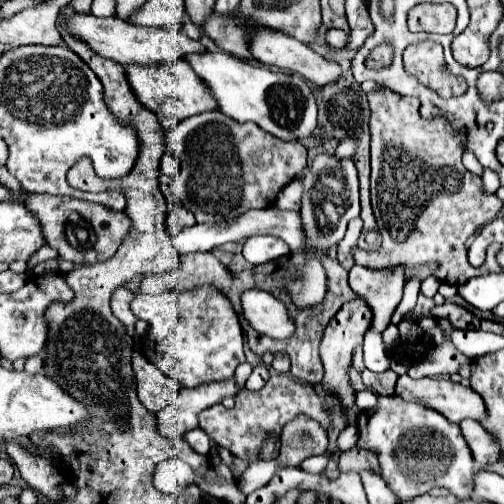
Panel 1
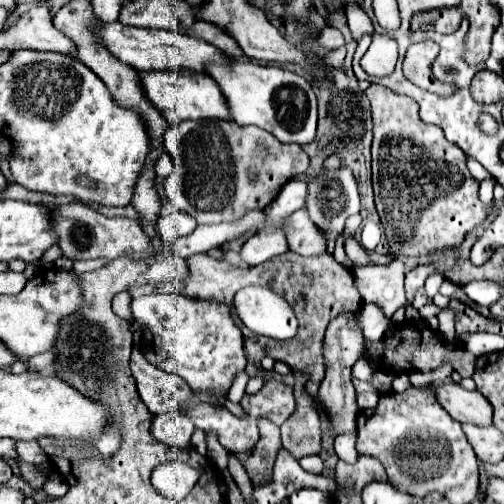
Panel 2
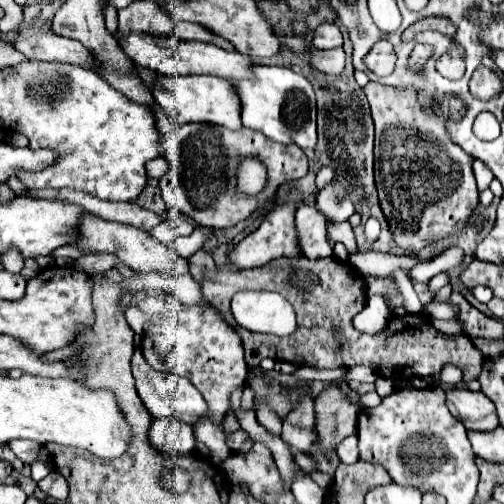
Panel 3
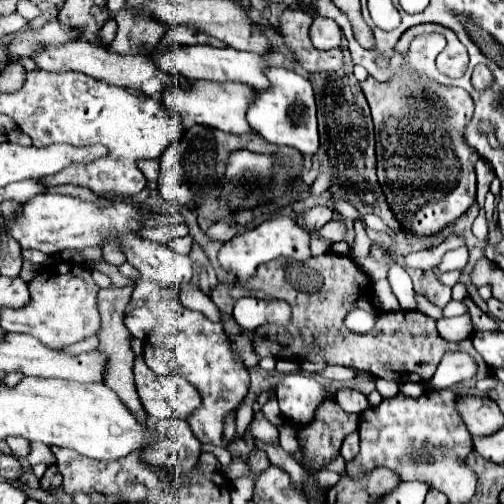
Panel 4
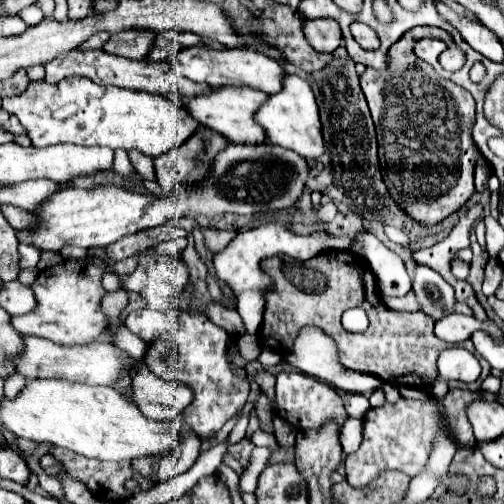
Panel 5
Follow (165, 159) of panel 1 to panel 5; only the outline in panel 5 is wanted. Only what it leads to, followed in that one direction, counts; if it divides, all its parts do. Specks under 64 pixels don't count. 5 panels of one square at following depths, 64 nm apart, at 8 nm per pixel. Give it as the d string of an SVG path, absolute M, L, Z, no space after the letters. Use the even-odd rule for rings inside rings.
M132 150L128 156L130 156L130 162L132 162L134 170L136 170L144 180L154 180L154 178L156 178L156 176L154 176L154 160L152 160L152 158L148 158L148 156L144 156L144 154L136 152L136 150Z

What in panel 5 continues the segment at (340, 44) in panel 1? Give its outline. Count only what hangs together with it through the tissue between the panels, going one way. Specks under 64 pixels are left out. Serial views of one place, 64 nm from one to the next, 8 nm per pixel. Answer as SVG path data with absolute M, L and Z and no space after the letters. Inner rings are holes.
M332 18L308 20L304 26L304 34L308 36L312 48L316 48L318 52L334 52L342 40L340 26Z

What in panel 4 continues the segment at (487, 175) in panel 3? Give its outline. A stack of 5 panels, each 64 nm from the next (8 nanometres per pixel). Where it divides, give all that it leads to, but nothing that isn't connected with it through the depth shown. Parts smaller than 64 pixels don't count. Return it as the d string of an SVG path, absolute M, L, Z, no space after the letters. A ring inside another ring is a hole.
M478 160L476 162L476 176L478 176L478 204L482 204L484 196L488 192L488 186L494 180L494 172L484 160Z

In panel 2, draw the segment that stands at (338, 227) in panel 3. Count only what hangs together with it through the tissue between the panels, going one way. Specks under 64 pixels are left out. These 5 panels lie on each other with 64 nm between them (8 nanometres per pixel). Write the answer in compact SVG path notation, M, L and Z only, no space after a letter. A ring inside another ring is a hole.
M347 238L345 240L345 250L346 254L352 258L352 262L360 262L360 264L368 264L368 252L366 250L362 250L360 246L358 246L358 242L355 238Z

